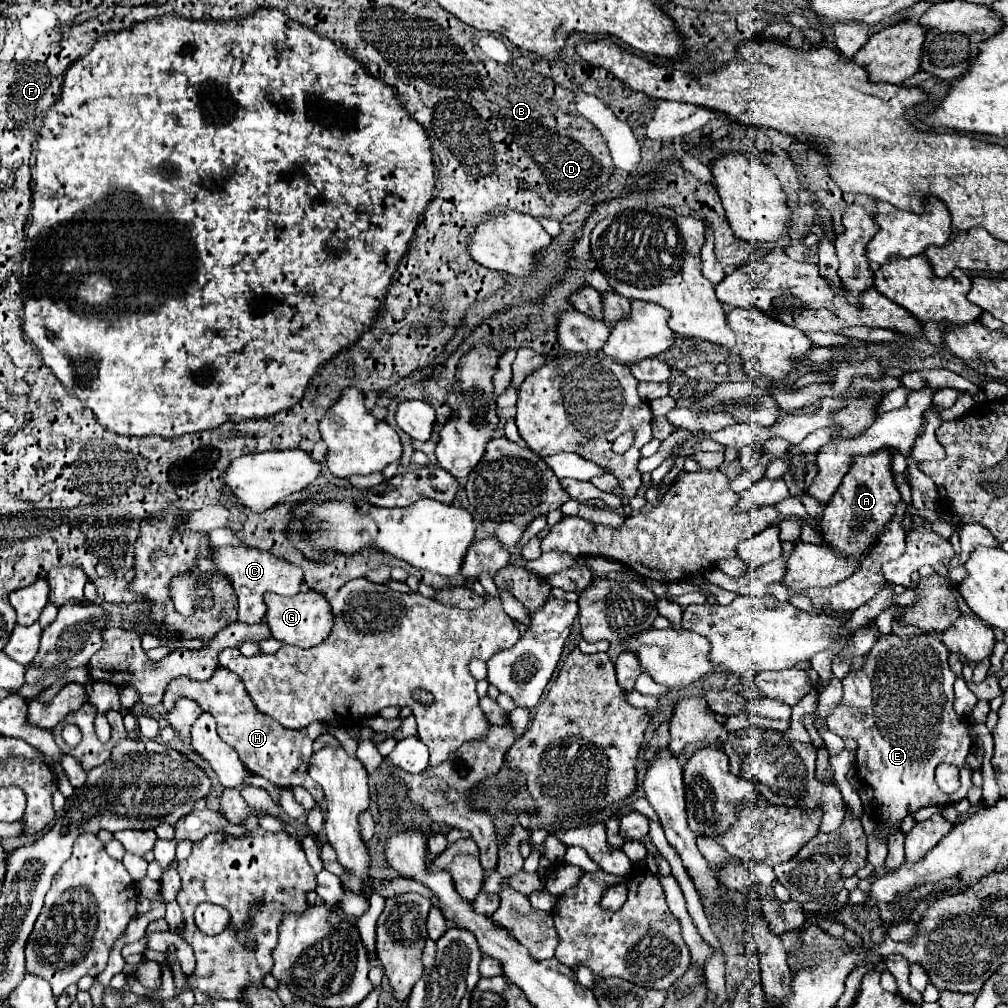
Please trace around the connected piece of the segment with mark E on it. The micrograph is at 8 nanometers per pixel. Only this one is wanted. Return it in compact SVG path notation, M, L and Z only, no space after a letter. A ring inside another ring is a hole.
M914 633L914 635L886 635L870 651L866 667L862 671L850 671L842 681L844 699L848 701L846 709L834 709L826 717L826 725L832 733L840 737L852 737L858 743L856 753L856 777L874 789L874 799L878 803L876 829L874 835L888 843L890 829L900 829L900 823L906 815L928 807L928 805L952 805L966 797L972 787L970 771L964 769L966 755L970 753L972 739L968 735L970 725L956 715L954 703L954 673L948 667L948 649L944 643L932 635ZM940 763L950 763L960 767L960 789L952 795L946 795L938 789L934 781L934 771Z

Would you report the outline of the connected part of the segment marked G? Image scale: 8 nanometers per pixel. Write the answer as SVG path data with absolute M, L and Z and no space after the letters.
M308 591L308 593L298 593L294 597L266 593L264 601L266 601L264 621L270 627L270 635L274 635L274 639L278 639L286 645L296 645L296 647L308 649L308 647L314 647L314 645L326 641L326 637L330 635L332 613L330 613L328 601L320 593Z

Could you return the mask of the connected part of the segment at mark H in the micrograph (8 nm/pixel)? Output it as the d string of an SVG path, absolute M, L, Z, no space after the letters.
M218 667L216 673L208 679L208 681L192 681L186 677L174 679L162 699L164 711L170 713L176 705L176 699L186 697L198 703L198 707L202 711L210 711L210 715L216 719L218 723L218 735L224 743L228 743L232 749L236 749L240 761L244 763L244 767L254 773L260 775L264 779L268 779L270 783L278 785L278 787L296 787L302 785L306 787L312 797L320 803L324 799L322 787L318 783L314 783L308 773L306 773L306 761L310 761L310 753L312 753L312 743L318 735L326 733L324 723L312 723L304 729L298 731L290 731L282 725L278 725L272 717L266 717L264 713L258 713L258 709L248 711L248 693L242 685L242 681L238 681L236 673Z

